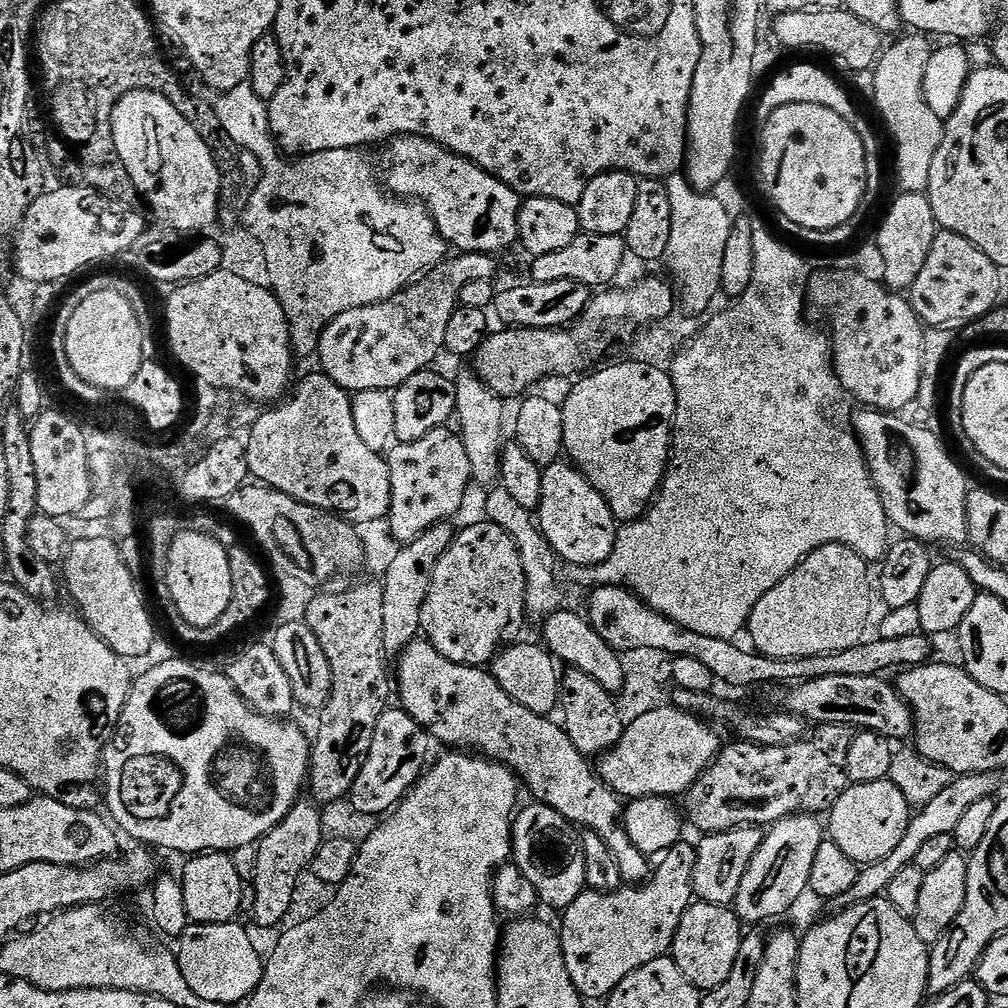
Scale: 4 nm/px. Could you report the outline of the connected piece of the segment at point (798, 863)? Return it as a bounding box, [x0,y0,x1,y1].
[734,814,826,926]

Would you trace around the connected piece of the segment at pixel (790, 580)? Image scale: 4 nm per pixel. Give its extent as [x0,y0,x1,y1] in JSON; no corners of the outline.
[746,544,874,658]

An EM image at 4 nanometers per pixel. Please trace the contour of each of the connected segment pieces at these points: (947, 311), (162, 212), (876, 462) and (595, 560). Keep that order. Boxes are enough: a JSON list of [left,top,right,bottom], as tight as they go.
[[910,231,1002,326],[112,92,219,234],[851,407,970,546],[538,462,618,566]]

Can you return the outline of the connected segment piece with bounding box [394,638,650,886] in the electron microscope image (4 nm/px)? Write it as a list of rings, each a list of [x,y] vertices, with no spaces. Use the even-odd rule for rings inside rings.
[[[426,638],[411,640],[408,645],[398,653],[394,664],[394,688],[398,693],[399,707],[403,708],[414,722],[418,722],[428,731],[433,741],[441,740],[452,750],[471,750],[498,764],[504,764],[512,769],[526,787],[532,791],[533,801],[550,806],[562,814],[577,829],[587,830],[598,834],[610,846],[610,854],[614,854],[614,862],[618,862],[618,870],[622,870],[624,884],[639,886],[650,875],[649,857],[642,850],[638,850],[631,841],[630,834],[624,826],[625,805],[621,797],[614,790],[604,785],[597,771],[590,765],[589,757],[584,756],[574,742],[565,734],[555,719],[534,714],[534,710],[526,710],[526,706],[518,706],[502,686],[498,686],[491,671],[474,664],[459,664],[450,662],[450,658],[442,658],[438,650]]]

